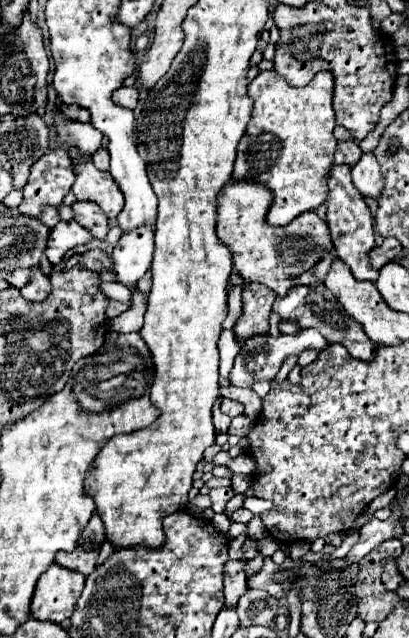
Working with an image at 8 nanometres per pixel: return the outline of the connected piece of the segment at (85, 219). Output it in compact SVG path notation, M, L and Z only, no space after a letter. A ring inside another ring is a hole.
M77 200L71 208L75 212L75 222L79 222L81 226L87 226L87 230L91 230L91 234L97 240L103 240L107 236L109 218L99 210L99 206L95 202Z

